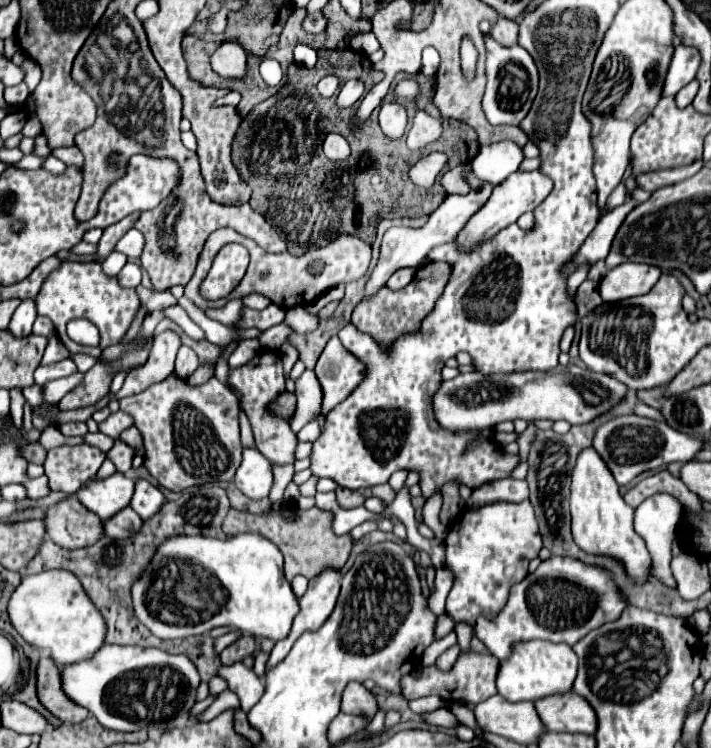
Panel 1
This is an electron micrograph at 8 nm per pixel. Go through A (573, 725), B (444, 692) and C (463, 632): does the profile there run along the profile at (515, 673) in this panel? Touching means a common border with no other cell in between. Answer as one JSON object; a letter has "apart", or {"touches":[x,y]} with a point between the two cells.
{"A":{"touches":[552,695]},"B":{"touches":[497,676]},"C":"apart"}

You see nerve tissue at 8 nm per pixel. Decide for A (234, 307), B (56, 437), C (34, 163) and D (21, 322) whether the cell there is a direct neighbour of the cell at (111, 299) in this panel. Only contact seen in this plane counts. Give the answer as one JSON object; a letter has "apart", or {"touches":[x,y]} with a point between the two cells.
{"A":"apart","B":"apart","C":"apart","D":{"touches":[36,307]}}

